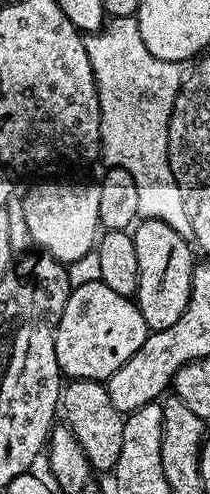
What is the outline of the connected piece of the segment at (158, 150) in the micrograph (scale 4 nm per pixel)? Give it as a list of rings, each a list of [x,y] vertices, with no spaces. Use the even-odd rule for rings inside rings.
[[[135,17],[112,18],[87,39],[86,45],[100,97],[103,161],[108,166],[126,168],[134,176],[141,219],[162,220],[178,236],[191,239],[190,216],[168,163],[168,121],[185,75],[181,63],[150,56],[150,48],[142,44],[142,32]]]

